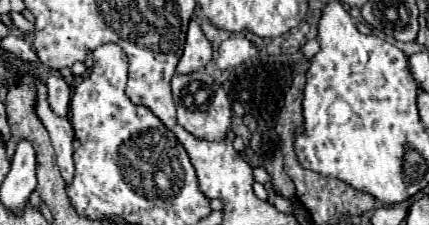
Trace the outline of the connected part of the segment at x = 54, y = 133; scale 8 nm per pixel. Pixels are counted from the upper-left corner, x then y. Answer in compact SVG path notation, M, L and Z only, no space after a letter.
M34 75L36 81L36 89L38 89L38 103L36 103L36 115L40 117L40 121L46 125L52 145L54 145L54 153L58 159L58 167L60 173L64 177L64 181L70 185L72 177L74 177L74 163L72 163L72 141L74 141L74 129L70 125L68 119L62 119L58 115L54 115L46 103L46 85Z

